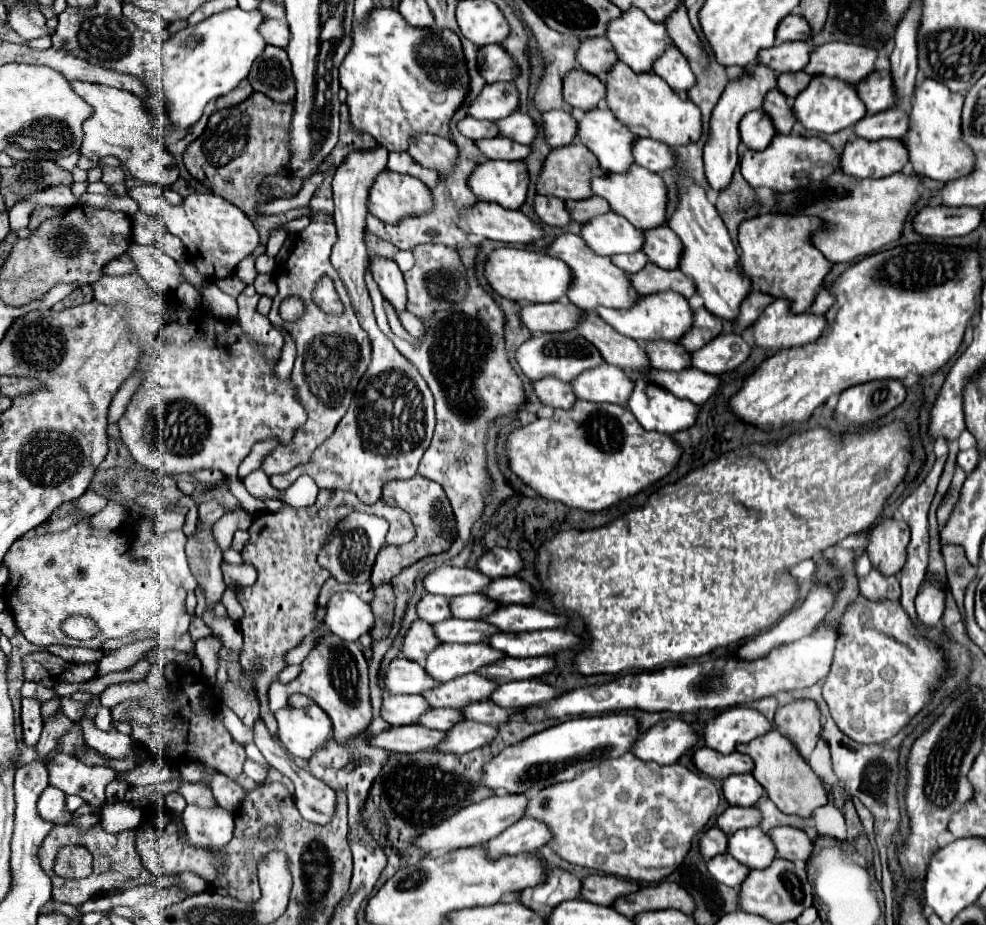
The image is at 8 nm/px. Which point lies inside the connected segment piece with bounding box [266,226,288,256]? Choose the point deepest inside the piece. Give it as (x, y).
(277, 239)

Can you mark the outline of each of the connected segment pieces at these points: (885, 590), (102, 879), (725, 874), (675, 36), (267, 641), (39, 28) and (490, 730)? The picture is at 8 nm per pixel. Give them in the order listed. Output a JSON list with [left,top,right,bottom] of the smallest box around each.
[[858,568,900,602],[38,824,156,908],[708,854,750,888],[666,6,708,68],[240,490,414,736],[8,6,50,40],[438,720,498,754]]

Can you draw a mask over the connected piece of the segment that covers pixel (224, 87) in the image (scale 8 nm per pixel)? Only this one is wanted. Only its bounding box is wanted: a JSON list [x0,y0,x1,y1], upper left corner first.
[162,8,266,128]

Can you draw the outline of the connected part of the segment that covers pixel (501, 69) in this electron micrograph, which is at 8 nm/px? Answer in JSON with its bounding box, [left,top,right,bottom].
[478,44,520,84]

